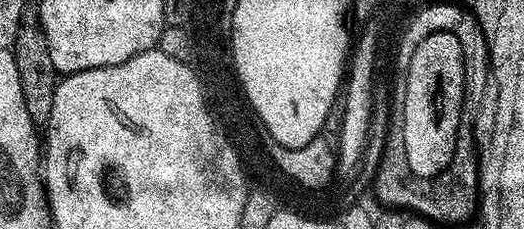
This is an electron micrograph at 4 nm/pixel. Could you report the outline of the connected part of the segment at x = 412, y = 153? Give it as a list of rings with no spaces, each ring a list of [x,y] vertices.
[[[436,31],[422,40],[404,74],[404,135],[410,172],[423,178],[441,177],[455,155],[455,138],[463,106],[462,44],[448,31]]]

